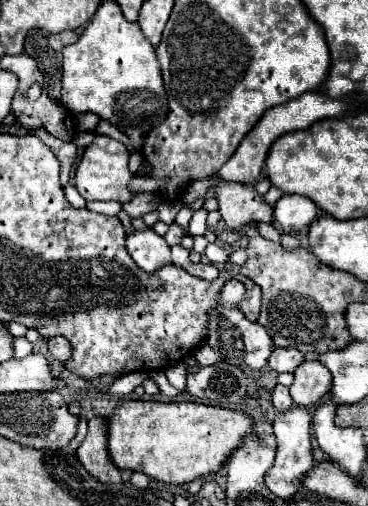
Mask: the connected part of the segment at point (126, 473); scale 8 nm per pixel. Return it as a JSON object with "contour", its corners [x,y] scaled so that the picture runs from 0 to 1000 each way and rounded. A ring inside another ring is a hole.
{"contour":[[[250,826],[239,834],[239,858],[234,858],[228,874],[212,881],[207,901],[223,913],[223,921],[261,949],[277,949],[277,957],[342,953],[359,941],[353,929],[321,929],[293,905],[288,834],[283,834],[283,826]]]}

